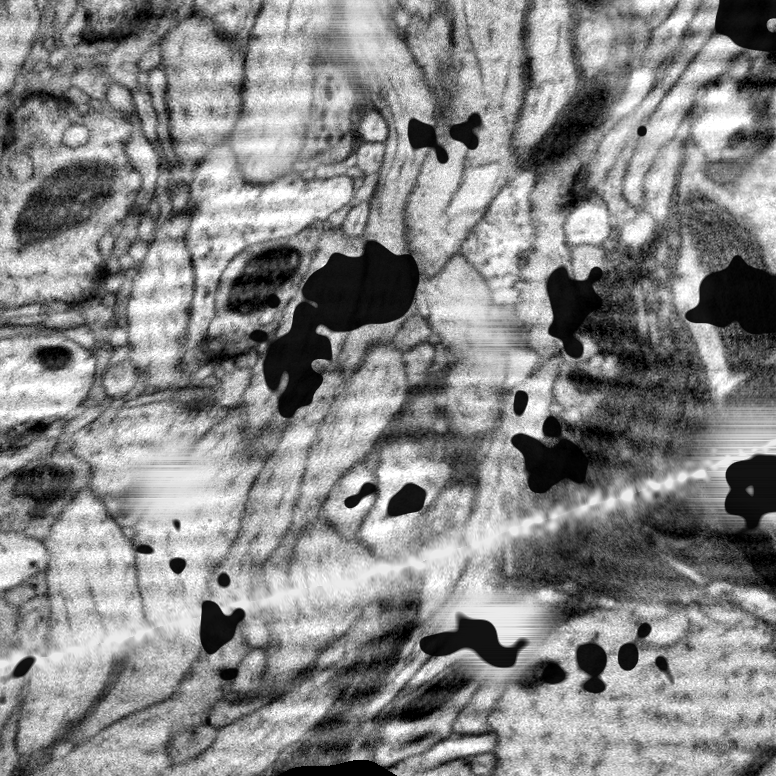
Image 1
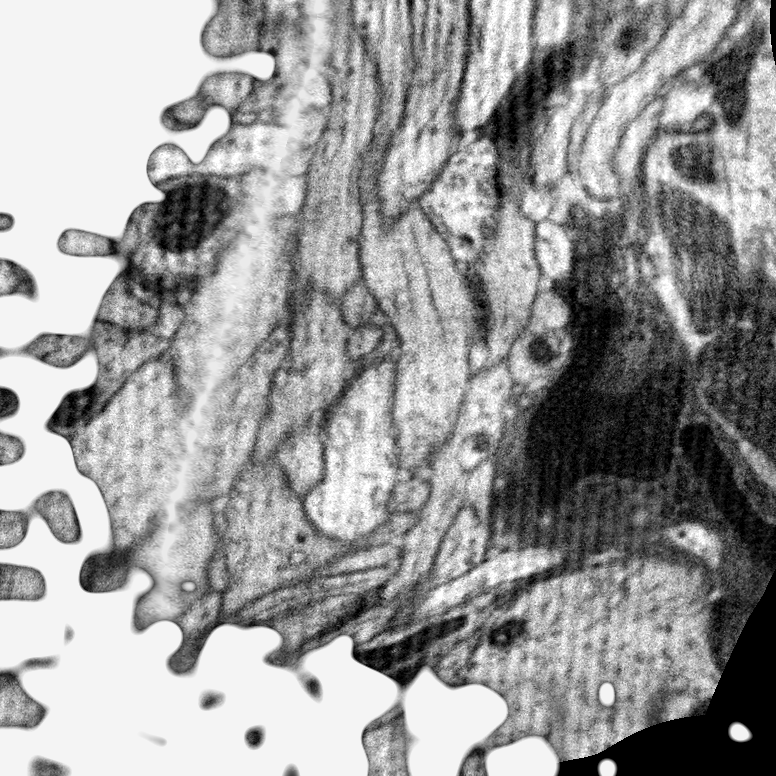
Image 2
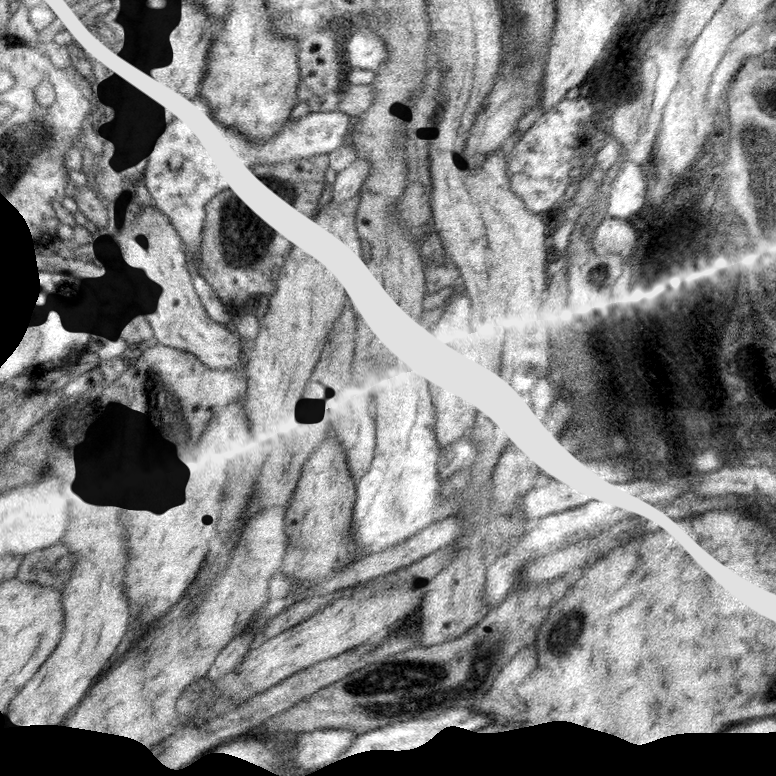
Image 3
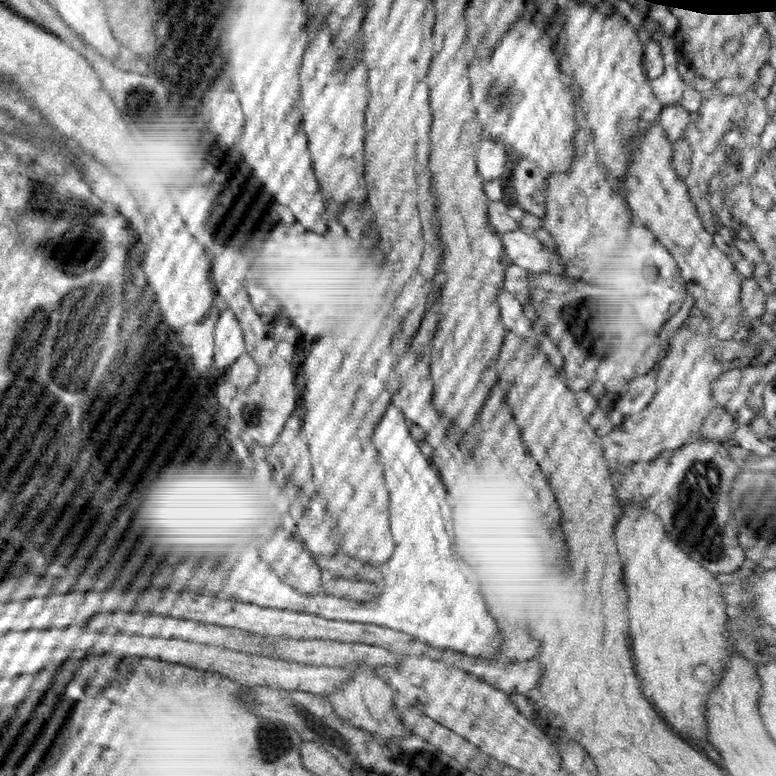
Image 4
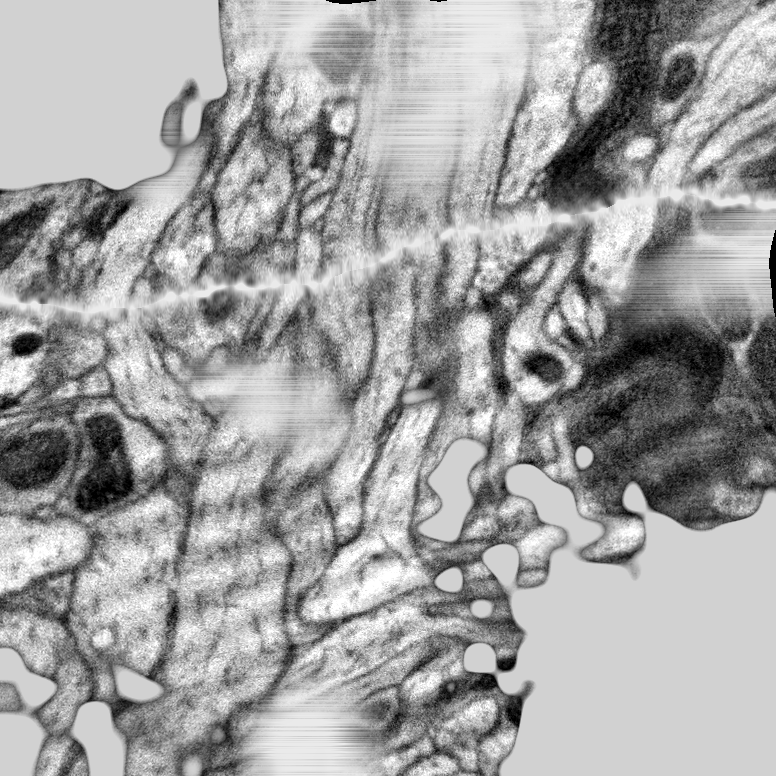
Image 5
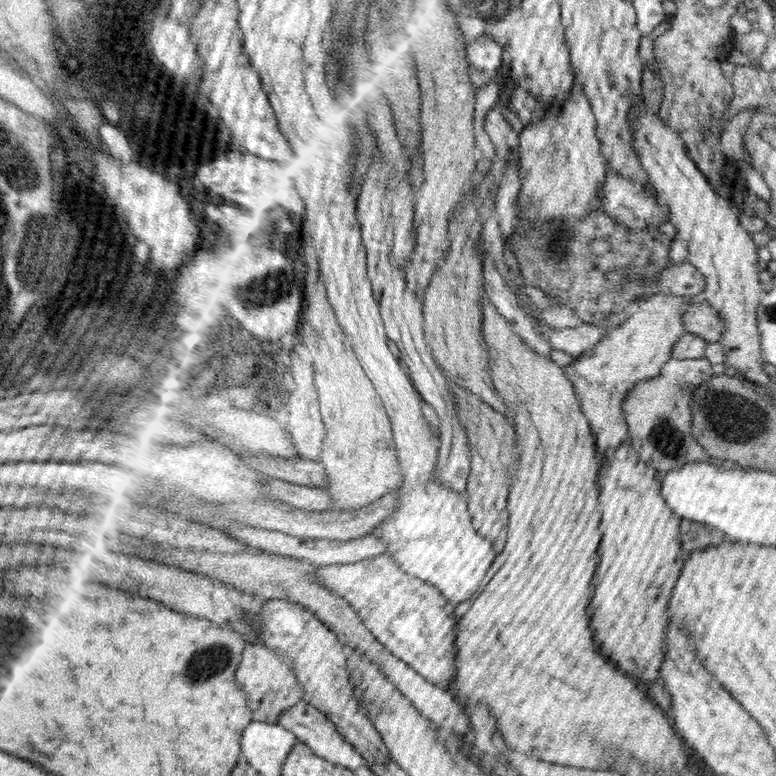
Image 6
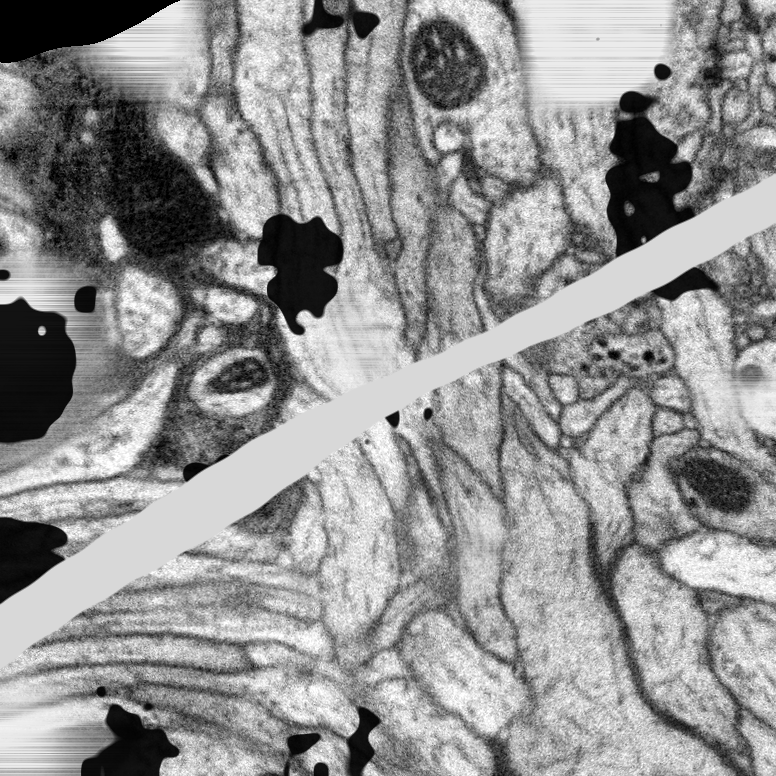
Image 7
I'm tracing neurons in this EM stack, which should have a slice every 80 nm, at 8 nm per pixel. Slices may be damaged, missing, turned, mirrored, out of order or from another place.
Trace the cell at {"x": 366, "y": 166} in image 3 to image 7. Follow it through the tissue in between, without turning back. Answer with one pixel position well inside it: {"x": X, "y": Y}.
{"x": 513, "y": 385}

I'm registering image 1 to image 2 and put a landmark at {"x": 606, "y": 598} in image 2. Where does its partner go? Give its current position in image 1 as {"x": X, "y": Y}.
{"x": 651, "y": 652}

